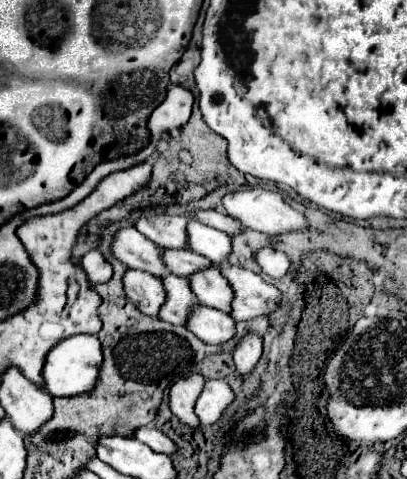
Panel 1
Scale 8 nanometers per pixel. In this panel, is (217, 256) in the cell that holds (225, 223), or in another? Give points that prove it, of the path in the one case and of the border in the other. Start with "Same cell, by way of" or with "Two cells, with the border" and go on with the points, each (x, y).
Two cells, with the border (196, 219), (215, 230), (226, 232), (232, 237)

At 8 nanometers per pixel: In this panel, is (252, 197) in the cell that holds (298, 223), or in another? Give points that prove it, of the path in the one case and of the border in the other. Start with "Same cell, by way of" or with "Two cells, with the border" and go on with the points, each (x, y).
Same cell, by way of (249, 203)

